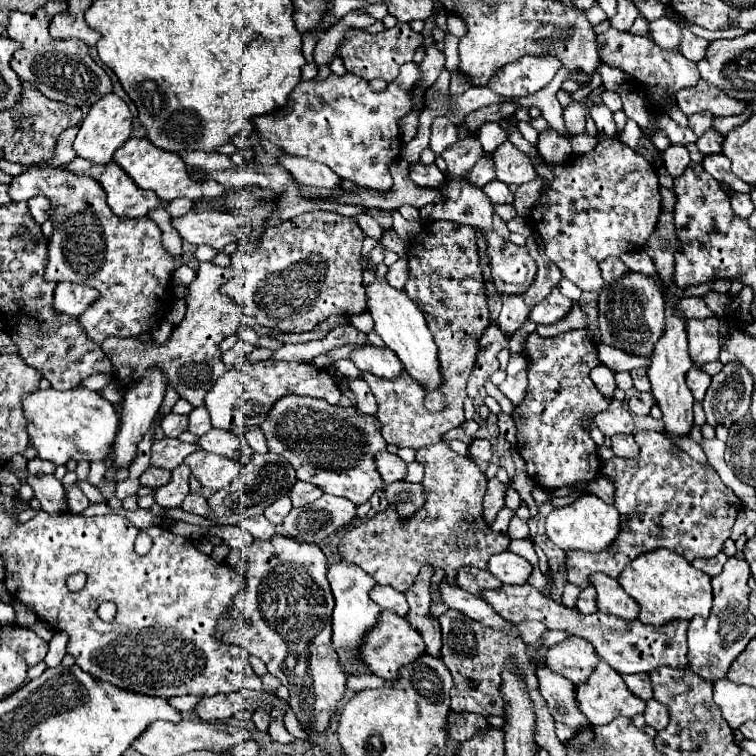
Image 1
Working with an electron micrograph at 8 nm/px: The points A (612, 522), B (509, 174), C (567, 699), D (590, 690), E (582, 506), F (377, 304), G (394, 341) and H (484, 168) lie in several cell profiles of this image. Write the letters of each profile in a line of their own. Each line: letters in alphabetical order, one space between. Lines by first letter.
A E
B
C
D
F G
H

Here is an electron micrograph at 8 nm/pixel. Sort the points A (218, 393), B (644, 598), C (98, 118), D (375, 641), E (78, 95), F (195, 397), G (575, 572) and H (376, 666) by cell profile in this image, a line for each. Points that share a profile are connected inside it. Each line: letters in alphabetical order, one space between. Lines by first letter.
A
B
C
D H
E
F
G

